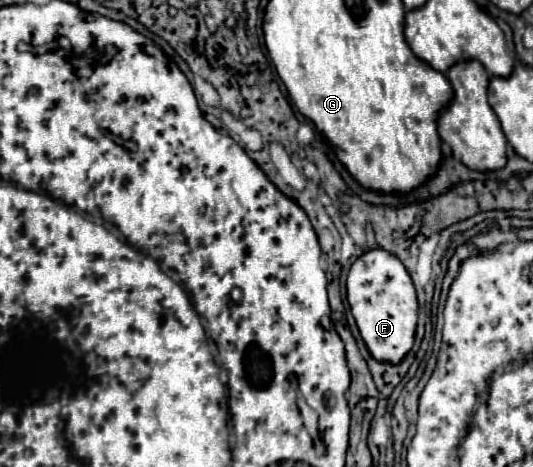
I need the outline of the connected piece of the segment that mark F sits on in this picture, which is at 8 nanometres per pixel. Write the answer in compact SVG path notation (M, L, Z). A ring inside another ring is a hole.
M381 248L357 258L347 276L347 302L371 356L375 356L375 360L399 364L413 348L419 316L415 288L401 260Z

